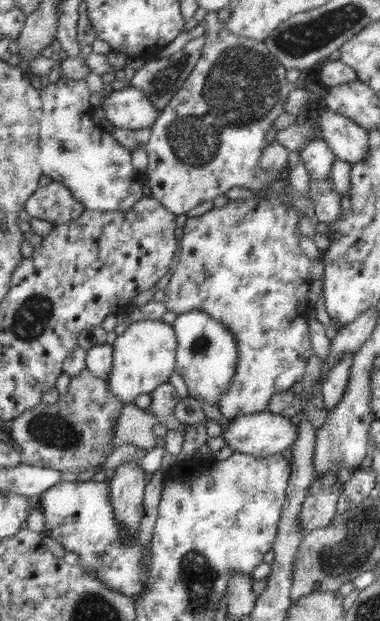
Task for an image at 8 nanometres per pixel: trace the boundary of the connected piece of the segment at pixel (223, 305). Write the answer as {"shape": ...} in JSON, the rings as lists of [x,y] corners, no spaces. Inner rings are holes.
{"shape":[[[268,188],[254,192],[251,198],[230,200],[229,204],[226,204],[224,207],[213,207],[211,210],[208,210],[200,216],[187,218],[185,225],[183,226],[183,237],[181,239],[182,252],[179,256],[180,261],[173,269],[173,276],[171,277],[167,288],[164,290],[165,299],[163,303],[168,307],[170,312],[175,312],[178,315],[190,311],[202,310],[210,314],[212,318],[216,318],[218,322],[226,324],[226,326],[233,331],[233,334],[236,335],[236,340],[238,340],[237,372],[234,376],[229,392],[227,394],[222,394],[219,401],[219,411],[228,421],[236,419],[238,415],[266,411],[268,409],[269,399],[274,394],[288,391],[294,383],[301,381],[302,374],[304,373],[305,361],[313,355],[307,325],[308,315],[312,311],[313,306],[309,304],[308,298],[306,297],[309,289],[309,267],[311,263],[310,259],[301,252],[296,227],[298,227],[298,217],[296,217],[296,213],[294,213],[294,209],[288,209],[278,197],[270,195]]]}

